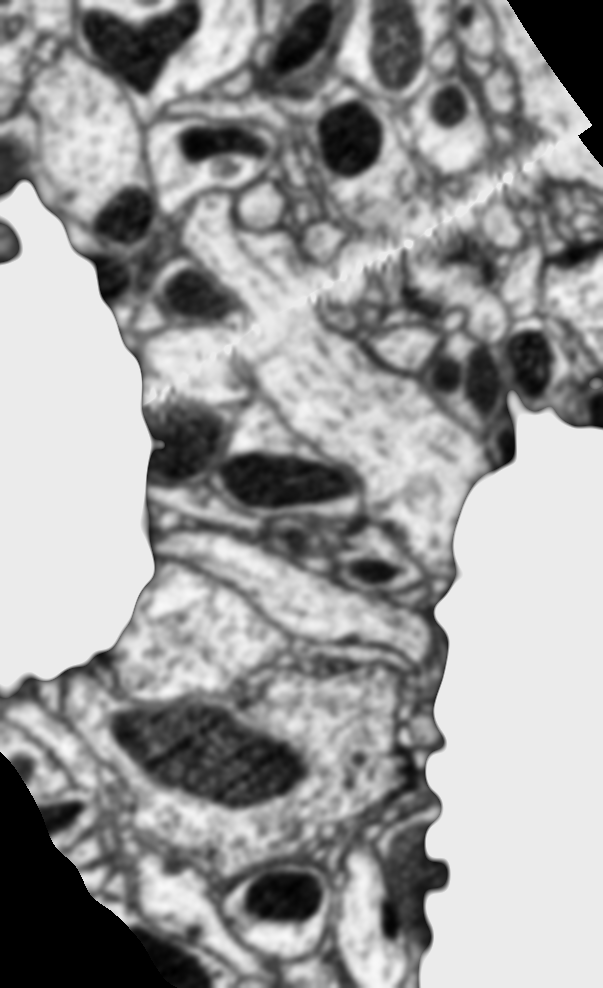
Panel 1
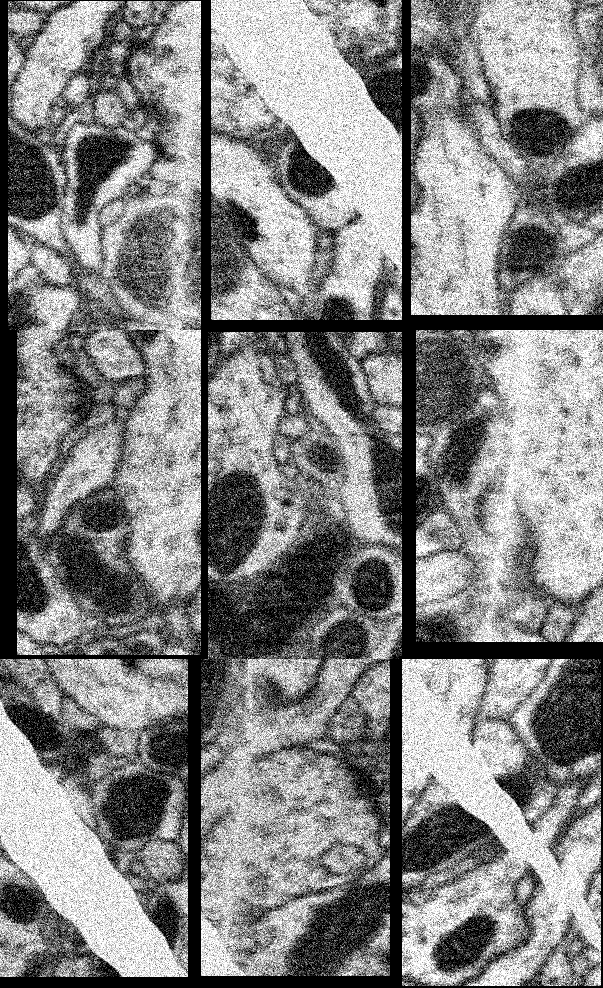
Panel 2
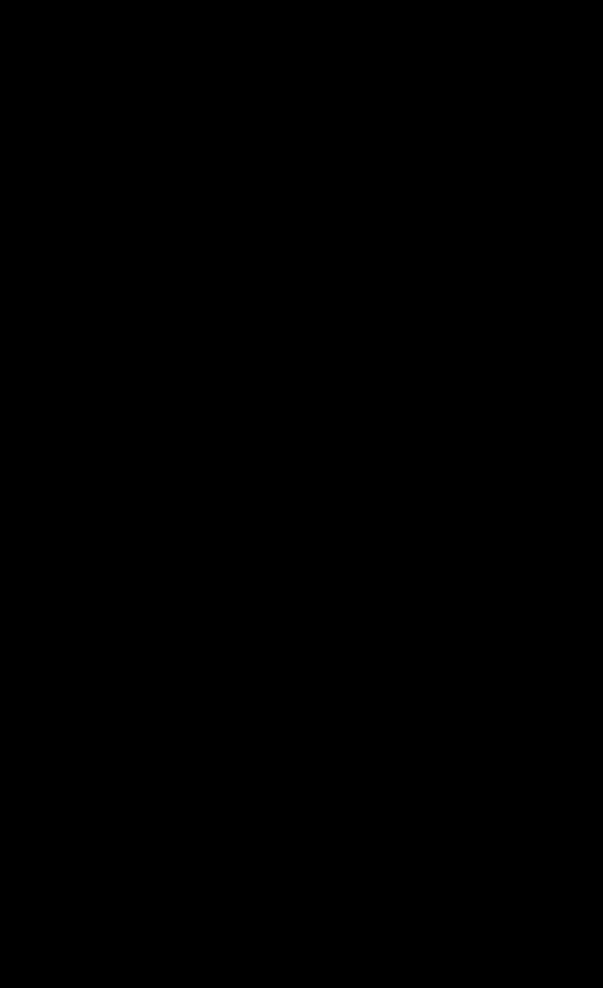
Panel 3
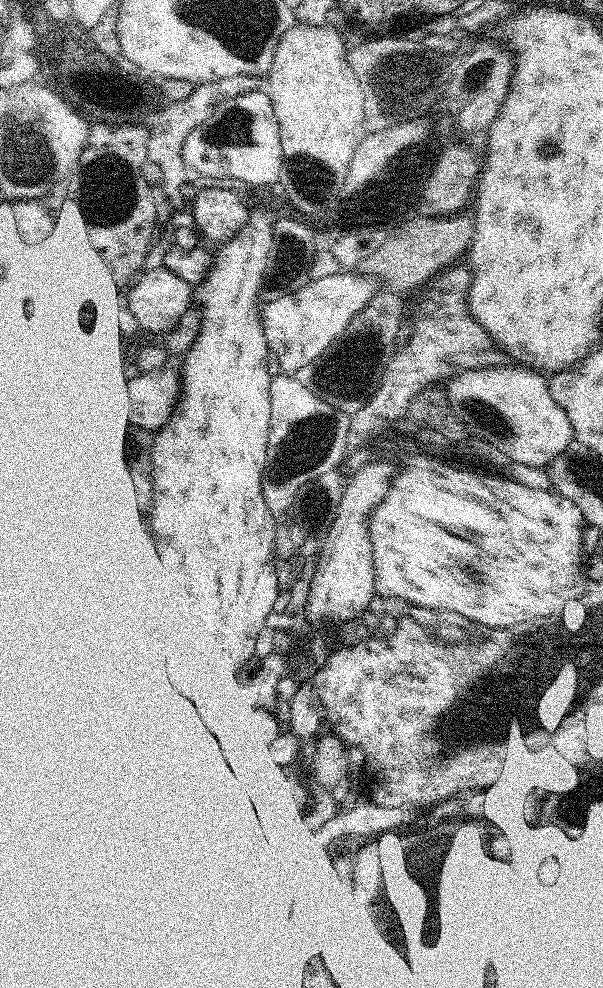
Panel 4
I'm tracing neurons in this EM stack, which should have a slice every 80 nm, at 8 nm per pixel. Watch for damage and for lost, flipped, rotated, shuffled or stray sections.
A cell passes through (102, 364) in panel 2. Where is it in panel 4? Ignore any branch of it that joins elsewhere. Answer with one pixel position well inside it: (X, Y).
(161, 299)

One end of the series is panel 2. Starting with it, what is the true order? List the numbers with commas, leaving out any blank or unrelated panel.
2, 1, 4

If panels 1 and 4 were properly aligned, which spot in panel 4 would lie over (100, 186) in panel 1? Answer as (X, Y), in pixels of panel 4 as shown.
(323, 138)

